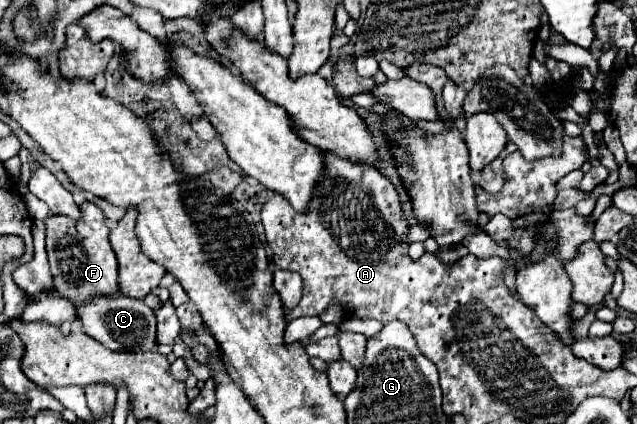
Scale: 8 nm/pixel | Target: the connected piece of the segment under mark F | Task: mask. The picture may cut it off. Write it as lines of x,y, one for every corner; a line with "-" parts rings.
85,201
81,205
83,217
79,221
67,217
47,217
47,255
55,289
73,305
89,303
93,297
111,297
119,293
119,269
117,257
109,245
109,227
105,225
103,211

